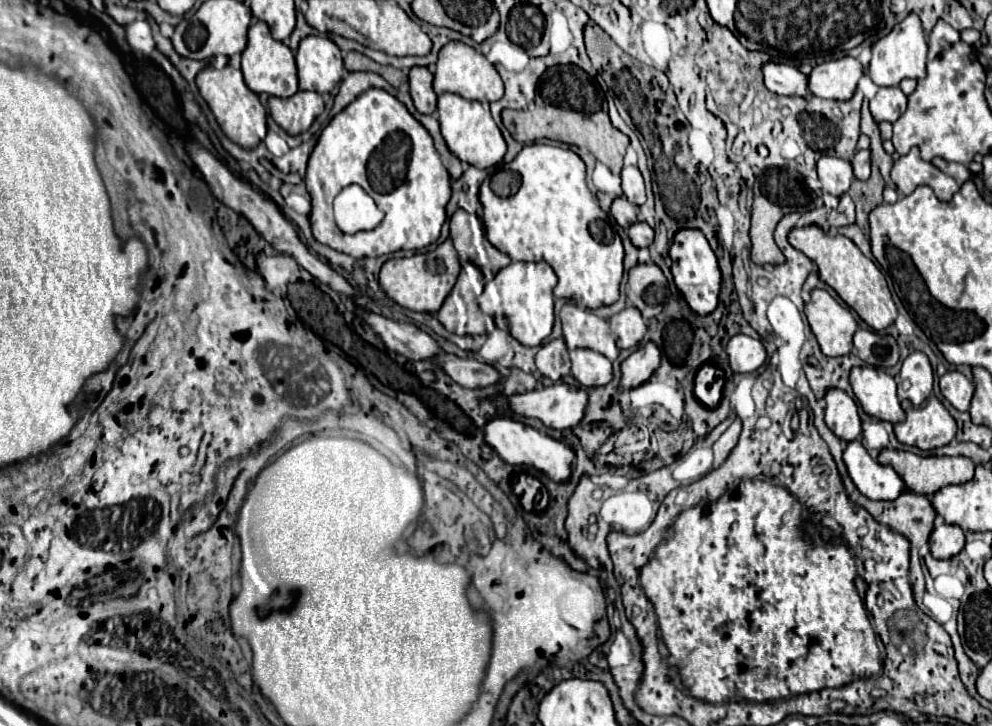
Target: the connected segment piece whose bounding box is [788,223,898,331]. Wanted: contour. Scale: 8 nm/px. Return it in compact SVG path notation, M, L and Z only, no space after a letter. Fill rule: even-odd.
M812 223L808 227L794 227L788 233L788 243L818 265L818 277L828 283L840 295L840 299L850 309L854 309L874 331L882 331L894 323L898 311L884 275L868 257L862 255L862 251L848 237L830 237L820 225Z

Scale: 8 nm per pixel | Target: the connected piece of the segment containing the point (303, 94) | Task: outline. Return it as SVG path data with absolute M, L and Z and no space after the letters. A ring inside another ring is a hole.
M298 91L286 99L270 97L268 109L272 119L288 135L300 135L308 131L312 121L324 111L324 99L314 91Z

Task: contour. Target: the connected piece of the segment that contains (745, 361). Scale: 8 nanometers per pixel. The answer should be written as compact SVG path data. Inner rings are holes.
M734 335L726 347L734 373L752 373L766 361L766 349L760 339Z

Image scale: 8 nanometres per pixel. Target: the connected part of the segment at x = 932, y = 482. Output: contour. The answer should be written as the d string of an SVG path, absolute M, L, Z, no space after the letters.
M882 449L878 455L882 465L890 465L904 481L904 485L920 495L932 495L940 487L952 483L968 483L974 475L974 463L968 457L920 457L910 451L896 451L896 449Z

